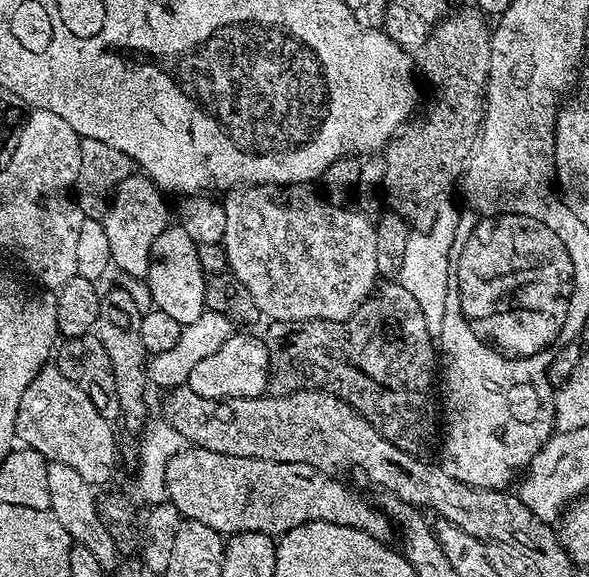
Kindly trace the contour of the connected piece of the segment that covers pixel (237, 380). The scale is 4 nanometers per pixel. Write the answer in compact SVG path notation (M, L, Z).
M236 332L232 337L218 348L211 356L206 356L206 360L201 360L196 367L191 370L186 383L198 396L203 398L258 398L268 390L268 349L263 337L252 335L252 332Z

